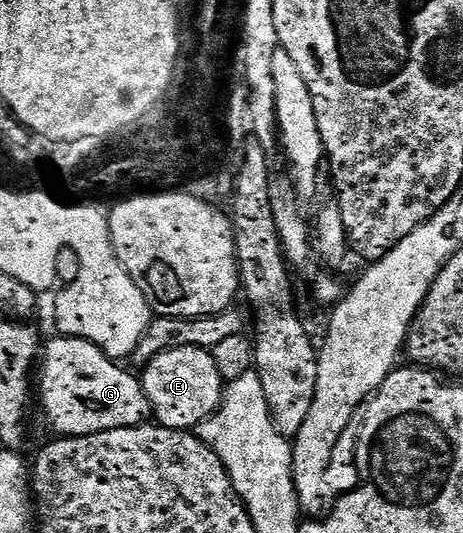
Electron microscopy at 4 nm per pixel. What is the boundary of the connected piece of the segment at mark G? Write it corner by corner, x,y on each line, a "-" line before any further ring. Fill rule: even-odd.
56,335
52,342
42,349
42,364
38,369
38,401
44,404
44,413
52,424
53,434
60,437
85,437
111,429
125,429
145,424
152,412
152,405
144,390
141,378
124,369
119,369
95,341
81,337

